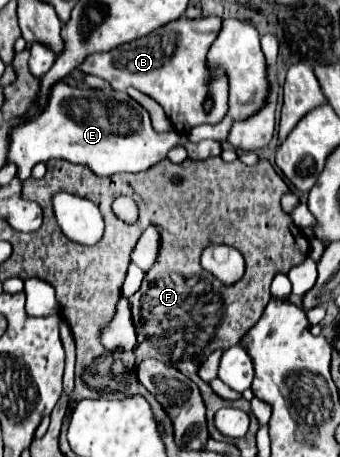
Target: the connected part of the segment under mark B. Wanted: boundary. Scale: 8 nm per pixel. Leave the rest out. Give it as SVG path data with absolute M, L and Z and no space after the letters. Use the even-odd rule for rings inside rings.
M217 16L199 18L199 20L181 18L151 32L145 38L117 46L111 52L89 54L77 66L77 70L111 82L113 90L127 90L129 86L141 90L143 94L151 96L165 108L167 116L171 118L179 134L187 134L191 128L199 124L221 122L221 118L227 112L229 84L225 76L217 76L211 84L207 84L207 64L205 64L205 56L213 40L217 38L219 28L221 28L221 18ZM209 94L213 96L215 106L211 112L205 112L203 102Z

